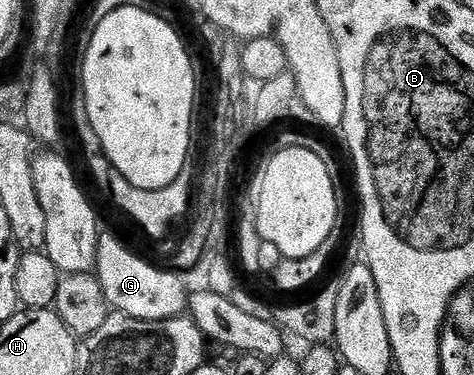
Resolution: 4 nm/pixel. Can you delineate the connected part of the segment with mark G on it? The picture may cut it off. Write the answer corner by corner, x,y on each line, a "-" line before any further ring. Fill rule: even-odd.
114,235
98,236
96,274
104,285
104,297
117,314
136,317
140,321
177,319
187,310
188,290
182,284
183,276
173,270
161,271
146,259
133,255

